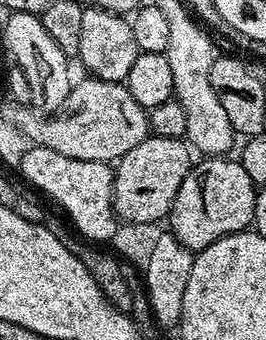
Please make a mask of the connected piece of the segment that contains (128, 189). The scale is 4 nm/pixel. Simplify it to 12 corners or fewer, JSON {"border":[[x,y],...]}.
{"border":[[150,135],[113,169],[113,211],[164,222],[190,146]]}

